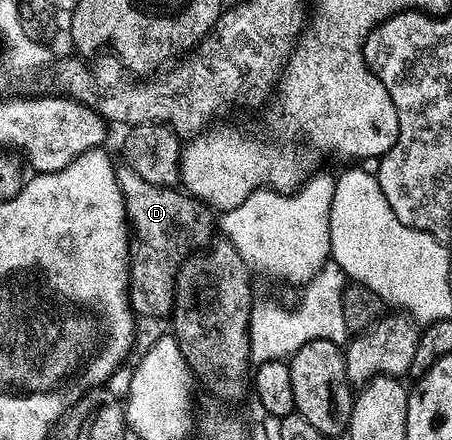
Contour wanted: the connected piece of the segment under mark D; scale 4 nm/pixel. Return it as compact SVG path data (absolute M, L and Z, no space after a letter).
M127 166L119 169L118 179L124 195L124 210L134 233L128 270L128 295L132 311L137 317L167 317L172 310L172 300L176 297L176 276L180 273L184 257L190 252L188 232L184 228L200 228L204 220L199 210L188 201L189 193L179 187L146 182Z

